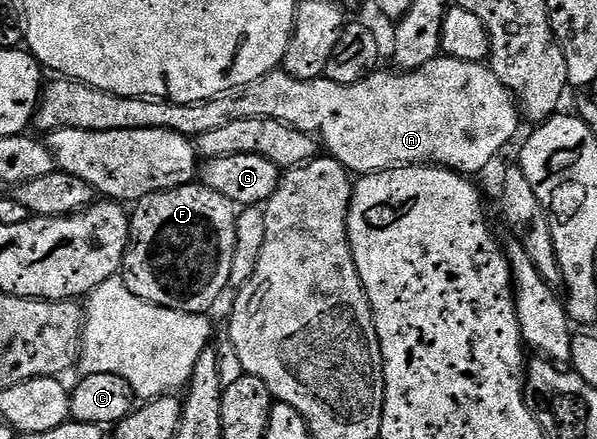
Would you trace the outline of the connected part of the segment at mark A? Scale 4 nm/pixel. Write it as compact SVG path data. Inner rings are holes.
M438 56L430 63L426 63L417 69L409 69L407 71L391 71L392 73L383 73L377 71L372 73L366 79L362 79L358 83L350 83L343 85L342 83L334 83L329 77L322 76L318 79L310 79L303 81L302 79L294 79L289 73L285 73L283 68L274 70L268 73L262 79L258 79L254 83L250 83L243 91L237 92L235 95L221 95L215 97L212 101L200 101L196 105L179 105L167 99L149 99L147 97L123 97L122 95L114 95L113 93L102 93L99 89L92 89L89 85L83 85L80 81L71 79L52 79L43 86L42 96L39 105L36 106L36 116L34 118L35 128L40 128L44 135L58 131L59 129L81 129L82 131L126 131L127 129L169 129L170 131L178 131L184 137L193 139L201 137L206 131L214 131L214 127L223 127L225 123L230 123L234 119L254 119L261 117L262 119L274 119L283 125L289 125L291 129L297 129L303 133L309 133L311 137L315 137L321 146L326 148L327 156L332 157L338 163L342 163L342 167L348 170L352 175L367 175L369 173L381 173L387 169L400 169L404 165L435 165L442 169L452 169L456 173L465 175L473 175L472 173L480 173L504 148L508 145L508 140L516 133L516 128L522 125L522 114L517 106L515 97L508 88L501 83L498 75L494 75L494 71L487 64L478 61L463 61L462 59L454 59L453 57Z

